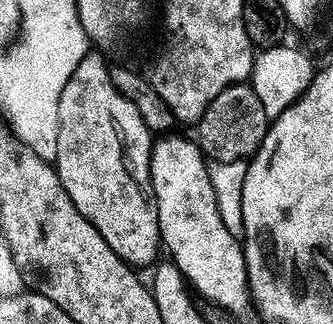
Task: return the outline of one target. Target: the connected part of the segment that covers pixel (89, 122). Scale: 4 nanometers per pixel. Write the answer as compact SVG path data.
M89 55L81 59L74 75L70 75L58 99L58 143L54 168L74 207L78 207L81 215L99 231L110 248L133 267L151 266L157 260L156 252L162 249L158 207L148 178L154 137L148 132L146 123L142 123L142 115L136 105L113 87L108 70L109 66L104 65L102 58Z

